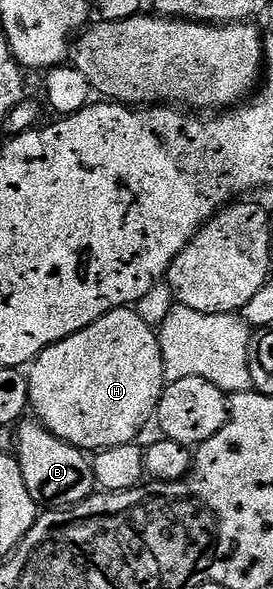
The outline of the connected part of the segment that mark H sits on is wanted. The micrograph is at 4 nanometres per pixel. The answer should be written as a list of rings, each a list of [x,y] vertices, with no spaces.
[[[132,307],[116,308],[91,326],[43,350],[33,361],[27,375],[32,415],[51,434],[86,454],[134,443],[138,439],[137,435],[144,430],[145,423],[154,419],[167,383],[158,333],[147,326],[147,322],[143,322],[143,318],[139,318]]]

